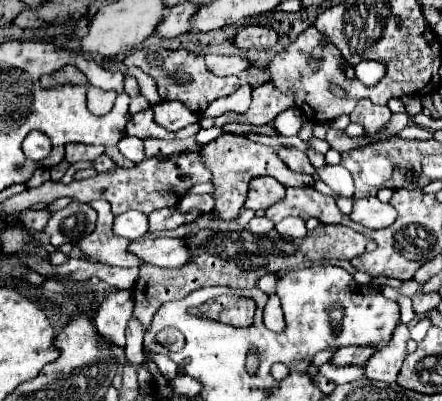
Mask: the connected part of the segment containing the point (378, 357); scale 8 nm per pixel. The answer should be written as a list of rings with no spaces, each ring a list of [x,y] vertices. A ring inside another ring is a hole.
[[[399,322],[397,330],[393,332],[393,338],[389,340],[389,346],[383,346],[381,350],[377,350],[365,364],[367,378],[393,384],[407,356],[407,342],[409,342],[409,328]]]

